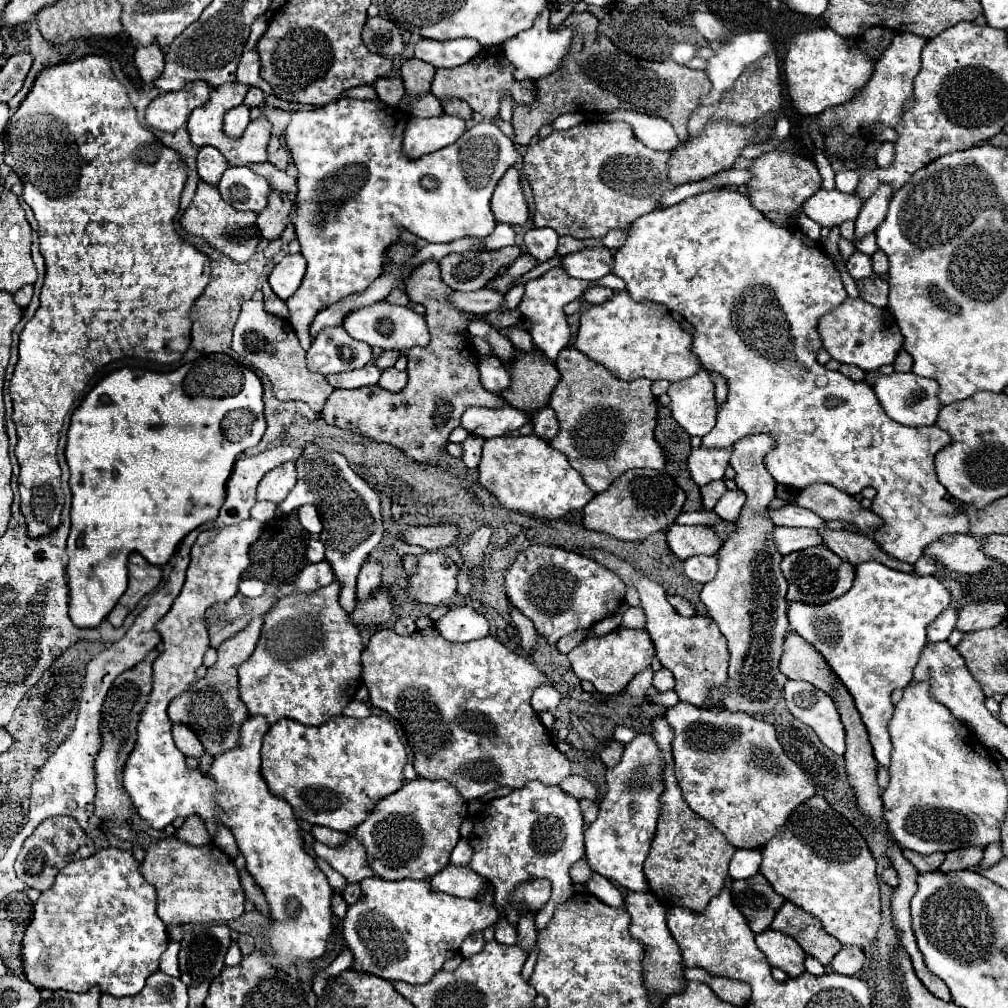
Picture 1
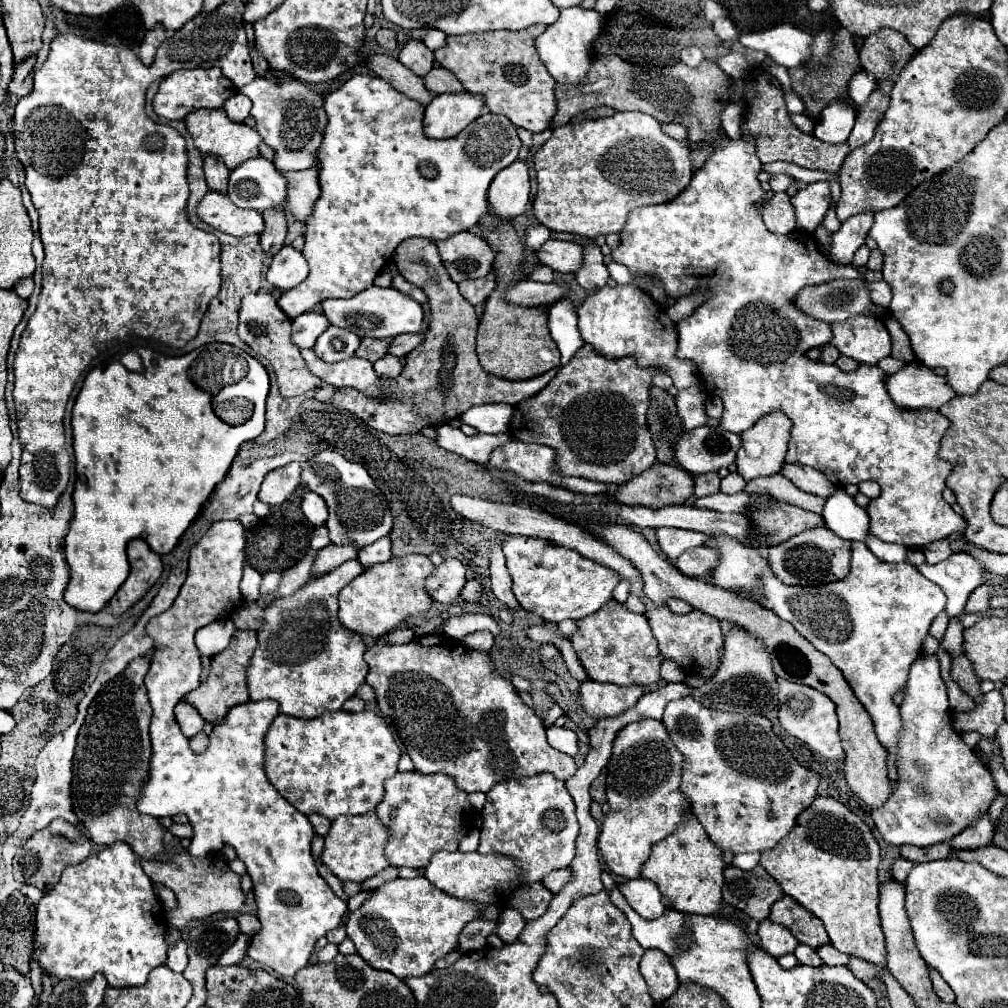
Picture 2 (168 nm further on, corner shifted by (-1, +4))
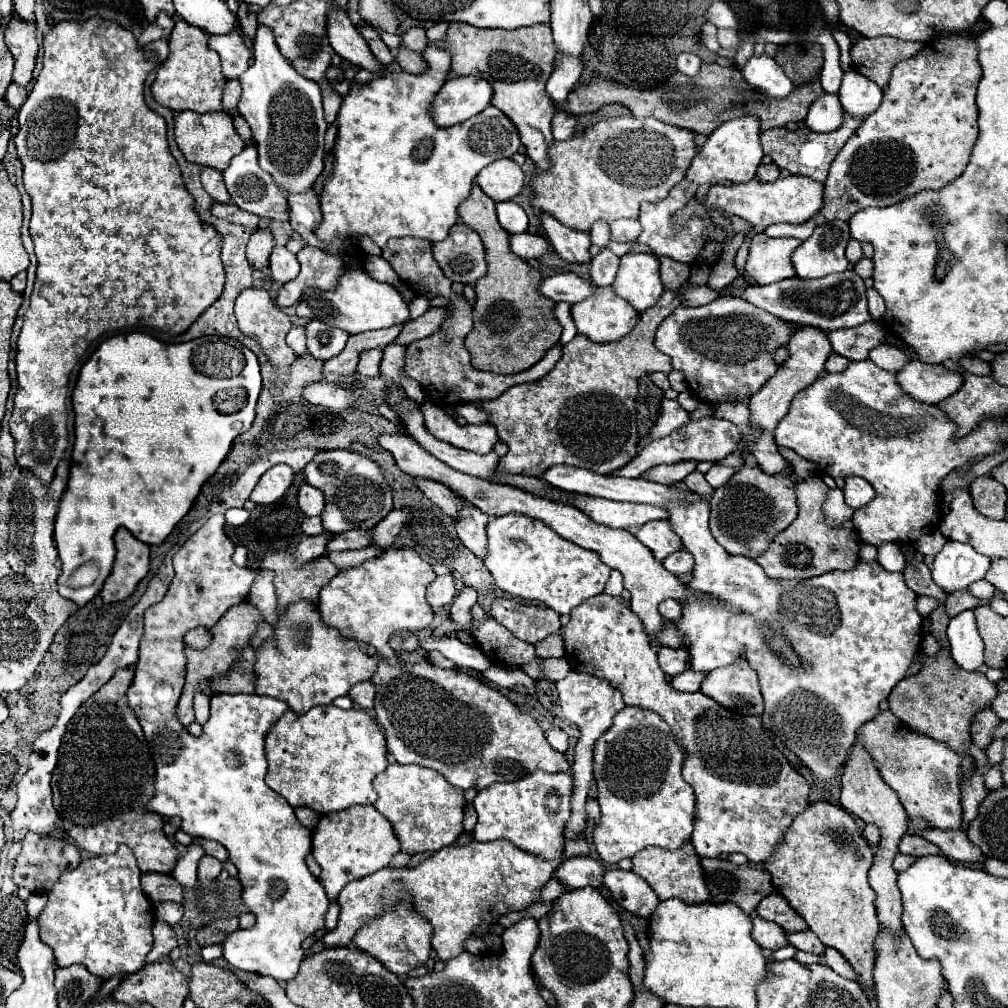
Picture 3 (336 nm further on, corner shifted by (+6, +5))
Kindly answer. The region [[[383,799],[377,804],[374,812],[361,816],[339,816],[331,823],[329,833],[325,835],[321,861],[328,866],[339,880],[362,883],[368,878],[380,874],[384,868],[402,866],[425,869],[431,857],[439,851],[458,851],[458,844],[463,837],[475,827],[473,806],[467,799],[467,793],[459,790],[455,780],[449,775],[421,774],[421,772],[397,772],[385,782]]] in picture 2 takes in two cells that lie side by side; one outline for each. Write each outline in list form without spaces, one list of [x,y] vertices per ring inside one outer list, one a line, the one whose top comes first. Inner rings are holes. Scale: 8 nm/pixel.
[[[397,772],[385,782],[383,799],[374,813],[389,832],[384,854],[390,866],[425,869],[439,851],[458,851],[458,844],[475,827],[473,806],[449,775]]]
[[[368,812],[357,817],[339,816],[332,821],[329,833],[324,837],[321,861],[339,880],[362,883],[390,866],[384,854],[389,832],[377,818],[377,813]]]

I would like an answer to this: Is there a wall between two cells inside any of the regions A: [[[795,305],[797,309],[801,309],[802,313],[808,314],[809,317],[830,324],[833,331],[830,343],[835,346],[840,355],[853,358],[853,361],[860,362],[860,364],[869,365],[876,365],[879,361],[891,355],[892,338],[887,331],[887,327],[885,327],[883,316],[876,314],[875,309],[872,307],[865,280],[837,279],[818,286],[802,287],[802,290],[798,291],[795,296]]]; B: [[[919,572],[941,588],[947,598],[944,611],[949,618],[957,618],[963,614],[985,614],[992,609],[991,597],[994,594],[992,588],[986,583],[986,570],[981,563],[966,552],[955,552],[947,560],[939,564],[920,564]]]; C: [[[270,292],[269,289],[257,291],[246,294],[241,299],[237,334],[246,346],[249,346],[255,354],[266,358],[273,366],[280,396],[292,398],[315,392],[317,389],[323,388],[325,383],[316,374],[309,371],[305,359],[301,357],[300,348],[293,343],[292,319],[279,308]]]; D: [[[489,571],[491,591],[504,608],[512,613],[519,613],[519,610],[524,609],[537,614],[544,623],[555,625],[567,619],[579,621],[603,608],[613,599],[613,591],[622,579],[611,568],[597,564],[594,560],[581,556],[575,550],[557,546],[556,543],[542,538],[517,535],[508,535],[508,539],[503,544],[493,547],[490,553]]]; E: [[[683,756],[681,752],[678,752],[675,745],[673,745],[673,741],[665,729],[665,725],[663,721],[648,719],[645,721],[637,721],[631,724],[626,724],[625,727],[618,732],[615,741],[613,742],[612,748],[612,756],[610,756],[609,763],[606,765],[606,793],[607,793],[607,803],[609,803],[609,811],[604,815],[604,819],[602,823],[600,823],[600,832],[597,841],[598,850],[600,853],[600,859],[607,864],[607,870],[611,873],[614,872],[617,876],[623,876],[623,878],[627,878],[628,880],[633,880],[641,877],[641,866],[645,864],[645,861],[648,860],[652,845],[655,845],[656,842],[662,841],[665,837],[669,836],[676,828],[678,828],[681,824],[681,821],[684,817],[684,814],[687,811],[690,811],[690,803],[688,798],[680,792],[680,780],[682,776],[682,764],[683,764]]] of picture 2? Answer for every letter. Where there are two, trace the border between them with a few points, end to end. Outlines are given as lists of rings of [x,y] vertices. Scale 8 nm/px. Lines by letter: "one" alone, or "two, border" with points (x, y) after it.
A: two, border (875, 313), (861, 313), (830, 325)
B: two, border (985, 583), (983, 582), (979, 585), (968, 596), (964, 604), (964, 613)
C: one
D: two, border (501, 545), (501, 551), (511, 579), (511, 590), (522, 608)
E: one

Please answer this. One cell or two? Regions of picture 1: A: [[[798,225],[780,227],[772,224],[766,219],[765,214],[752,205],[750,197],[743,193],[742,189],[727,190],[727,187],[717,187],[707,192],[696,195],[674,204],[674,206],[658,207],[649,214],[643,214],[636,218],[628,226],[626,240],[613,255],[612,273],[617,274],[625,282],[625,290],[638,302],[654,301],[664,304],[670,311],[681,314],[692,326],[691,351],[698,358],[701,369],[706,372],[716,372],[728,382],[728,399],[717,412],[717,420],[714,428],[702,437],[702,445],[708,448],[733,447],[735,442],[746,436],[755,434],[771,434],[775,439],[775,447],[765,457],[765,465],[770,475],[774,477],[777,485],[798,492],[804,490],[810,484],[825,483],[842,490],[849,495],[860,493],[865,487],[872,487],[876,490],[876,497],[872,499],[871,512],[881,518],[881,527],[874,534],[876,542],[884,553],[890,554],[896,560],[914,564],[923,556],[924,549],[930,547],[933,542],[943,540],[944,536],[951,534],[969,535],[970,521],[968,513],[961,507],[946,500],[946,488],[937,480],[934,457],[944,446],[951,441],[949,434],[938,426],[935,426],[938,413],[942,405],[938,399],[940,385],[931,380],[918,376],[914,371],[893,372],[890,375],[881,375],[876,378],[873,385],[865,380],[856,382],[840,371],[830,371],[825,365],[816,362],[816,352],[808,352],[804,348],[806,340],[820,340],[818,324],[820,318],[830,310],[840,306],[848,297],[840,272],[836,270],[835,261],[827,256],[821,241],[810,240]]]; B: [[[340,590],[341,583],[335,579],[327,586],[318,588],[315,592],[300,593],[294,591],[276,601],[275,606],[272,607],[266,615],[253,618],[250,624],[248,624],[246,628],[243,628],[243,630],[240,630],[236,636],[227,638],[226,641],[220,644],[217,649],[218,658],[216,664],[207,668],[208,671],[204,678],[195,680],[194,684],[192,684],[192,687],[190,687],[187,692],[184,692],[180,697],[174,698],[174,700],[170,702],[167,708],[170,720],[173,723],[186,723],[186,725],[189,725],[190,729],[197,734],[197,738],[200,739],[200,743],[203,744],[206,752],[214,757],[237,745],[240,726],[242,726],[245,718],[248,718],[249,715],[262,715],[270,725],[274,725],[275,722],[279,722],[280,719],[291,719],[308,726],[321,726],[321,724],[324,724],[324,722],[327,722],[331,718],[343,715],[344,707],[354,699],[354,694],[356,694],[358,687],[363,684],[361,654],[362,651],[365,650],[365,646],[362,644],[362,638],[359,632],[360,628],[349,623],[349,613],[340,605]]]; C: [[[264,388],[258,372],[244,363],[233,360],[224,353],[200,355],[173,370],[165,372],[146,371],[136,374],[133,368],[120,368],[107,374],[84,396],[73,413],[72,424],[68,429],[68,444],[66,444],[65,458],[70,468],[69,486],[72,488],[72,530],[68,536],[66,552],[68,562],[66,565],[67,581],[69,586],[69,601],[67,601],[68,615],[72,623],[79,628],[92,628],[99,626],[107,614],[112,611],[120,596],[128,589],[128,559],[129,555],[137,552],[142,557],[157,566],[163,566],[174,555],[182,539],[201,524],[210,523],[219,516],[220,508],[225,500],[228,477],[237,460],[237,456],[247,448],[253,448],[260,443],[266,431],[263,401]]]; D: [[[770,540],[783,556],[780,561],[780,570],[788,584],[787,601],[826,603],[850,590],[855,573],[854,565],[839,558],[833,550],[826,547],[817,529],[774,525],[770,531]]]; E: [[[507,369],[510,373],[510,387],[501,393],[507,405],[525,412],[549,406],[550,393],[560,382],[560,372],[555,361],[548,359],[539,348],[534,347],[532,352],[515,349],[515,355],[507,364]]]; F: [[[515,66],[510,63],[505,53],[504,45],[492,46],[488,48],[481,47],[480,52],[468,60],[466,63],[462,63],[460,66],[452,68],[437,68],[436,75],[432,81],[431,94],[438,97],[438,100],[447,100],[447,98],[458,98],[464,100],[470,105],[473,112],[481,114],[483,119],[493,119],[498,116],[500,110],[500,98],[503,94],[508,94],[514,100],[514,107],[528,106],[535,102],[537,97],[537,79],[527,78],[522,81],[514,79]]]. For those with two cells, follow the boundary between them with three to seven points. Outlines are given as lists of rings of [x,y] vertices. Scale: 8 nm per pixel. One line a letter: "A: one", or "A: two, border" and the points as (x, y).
A: two, border (873, 385), (872, 389), (881, 408), (898, 423), (912, 426), (934, 425)
B: two, border (263, 616), (255, 647), (237, 670), (238, 695), (249, 714)
C: one
D: two, border (823, 545), (811, 545), (803, 549), (791, 551), (783, 556)
E: one
F: one

